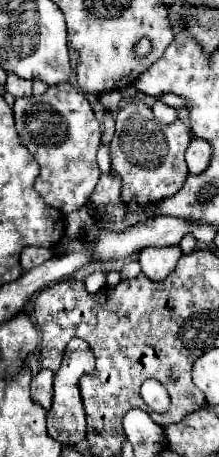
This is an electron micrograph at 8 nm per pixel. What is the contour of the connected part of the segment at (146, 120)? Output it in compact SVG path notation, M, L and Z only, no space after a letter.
M143 103L125 105L115 121L117 129L111 141L111 167L123 179L123 201L129 201L131 197L137 197L137 203L161 201L175 195L189 175L183 159L187 145L193 139L189 127L179 119L171 125L161 125Z

